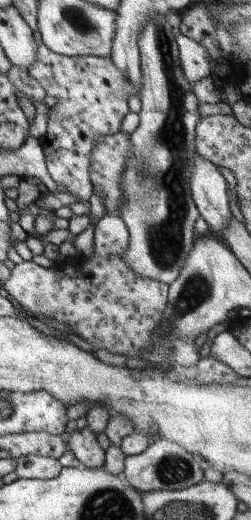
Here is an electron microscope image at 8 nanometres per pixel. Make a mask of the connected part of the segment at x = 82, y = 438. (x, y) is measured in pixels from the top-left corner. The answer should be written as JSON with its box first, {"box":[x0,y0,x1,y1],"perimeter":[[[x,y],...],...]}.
{"box":[68,427,105,468],"perimeter":[[[87,427],[76,429],[71,435],[68,444],[76,459],[86,468],[102,468],[105,461],[105,450],[98,443],[97,435],[94,435]]]}

